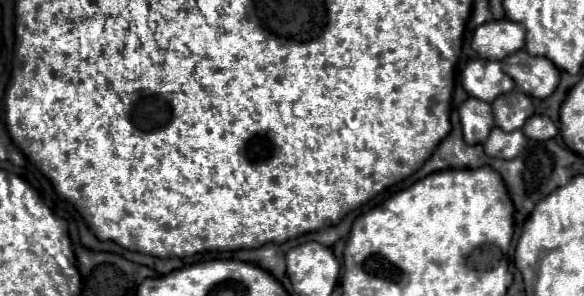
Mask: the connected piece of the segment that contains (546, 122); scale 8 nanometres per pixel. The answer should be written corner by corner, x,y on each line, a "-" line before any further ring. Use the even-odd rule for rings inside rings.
533,115
533,117
529,117
527,125
523,125
521,131
525,133
525,137
535,139
535,141
553,139
559,133
557,125
547,115

